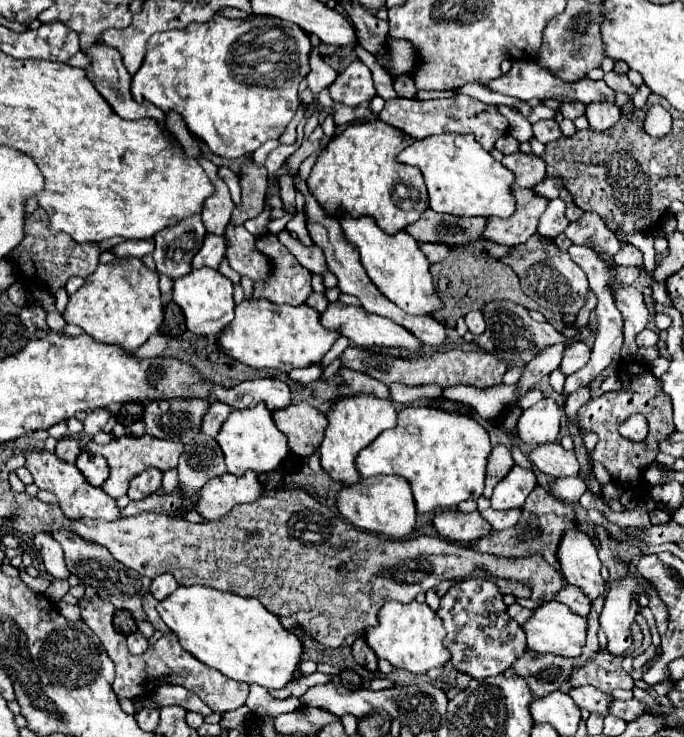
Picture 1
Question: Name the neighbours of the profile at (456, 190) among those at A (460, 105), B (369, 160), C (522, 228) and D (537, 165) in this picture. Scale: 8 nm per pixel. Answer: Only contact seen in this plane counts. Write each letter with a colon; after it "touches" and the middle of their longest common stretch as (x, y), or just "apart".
A: touches (459, 133)
B: touches (418, 170)
C: touches (513, 210)
D: touches (509, 172)

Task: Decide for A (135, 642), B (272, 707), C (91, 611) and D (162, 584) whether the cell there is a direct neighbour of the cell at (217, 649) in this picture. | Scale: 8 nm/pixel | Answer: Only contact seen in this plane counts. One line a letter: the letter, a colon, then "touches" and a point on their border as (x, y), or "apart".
A: apart
B: touches (259, 685)
C: touches (204, 663)
D: touches (169, 594)

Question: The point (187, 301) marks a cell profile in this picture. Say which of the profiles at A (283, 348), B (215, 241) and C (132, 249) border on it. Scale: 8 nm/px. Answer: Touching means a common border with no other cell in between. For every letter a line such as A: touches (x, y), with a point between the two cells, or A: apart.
A: touches (229, 322)
B: touches (205, 267)
C: apart

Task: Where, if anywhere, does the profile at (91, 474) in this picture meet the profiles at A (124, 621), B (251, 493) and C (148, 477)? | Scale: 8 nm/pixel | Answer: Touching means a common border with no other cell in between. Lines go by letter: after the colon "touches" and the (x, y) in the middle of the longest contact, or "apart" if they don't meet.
A: apart
B: apart
C: apart

